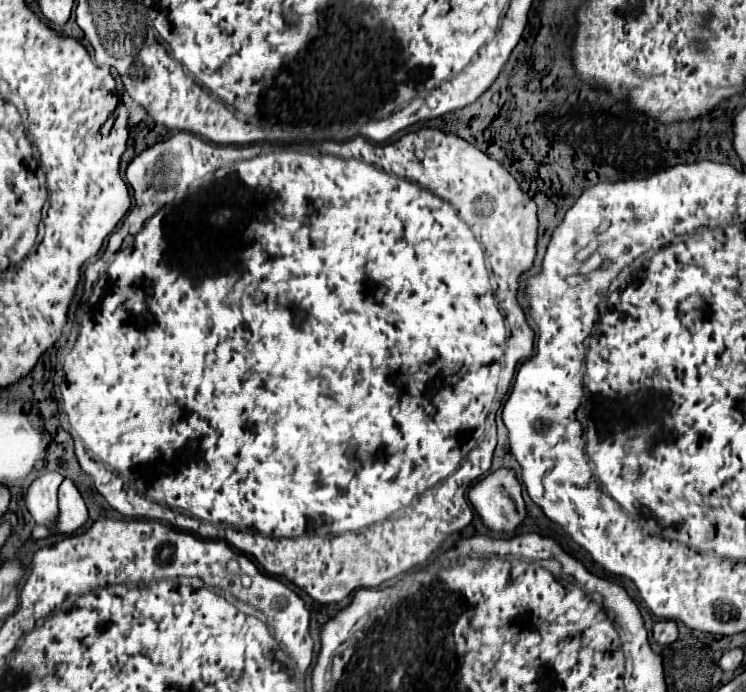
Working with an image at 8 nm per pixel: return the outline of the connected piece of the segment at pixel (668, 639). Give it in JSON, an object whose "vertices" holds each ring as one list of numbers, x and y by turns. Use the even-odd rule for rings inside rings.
{"vertices":[[674,620,656,622,654,628,652,628,652,632,654,632,654,640,660,646,668,646,668,644,672,644,678,638,678,628,676,628,676,622]]}

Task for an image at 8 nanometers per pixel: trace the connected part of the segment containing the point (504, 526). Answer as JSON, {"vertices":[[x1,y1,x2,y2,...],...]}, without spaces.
{"vertices":[[506,468,496,470,496,472,488,474,484,480,480,480,470,490,468,498,470,498,472,506,476,508,476,512,480,514,482,524,488,530,496,532,496,534,510,534,510,532,514,532,520,526,520,522,524,520,524,516,526,516,526,506,524,506,524,500,522,500,522,488,520,488,514,472,506,470]]}

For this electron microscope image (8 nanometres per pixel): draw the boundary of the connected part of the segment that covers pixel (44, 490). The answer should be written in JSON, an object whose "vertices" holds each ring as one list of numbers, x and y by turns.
{"vertices":[[46,472,36,478,26,492,26,508,38,524,48,524,58,514,58,486,64,480,58,472]]}

